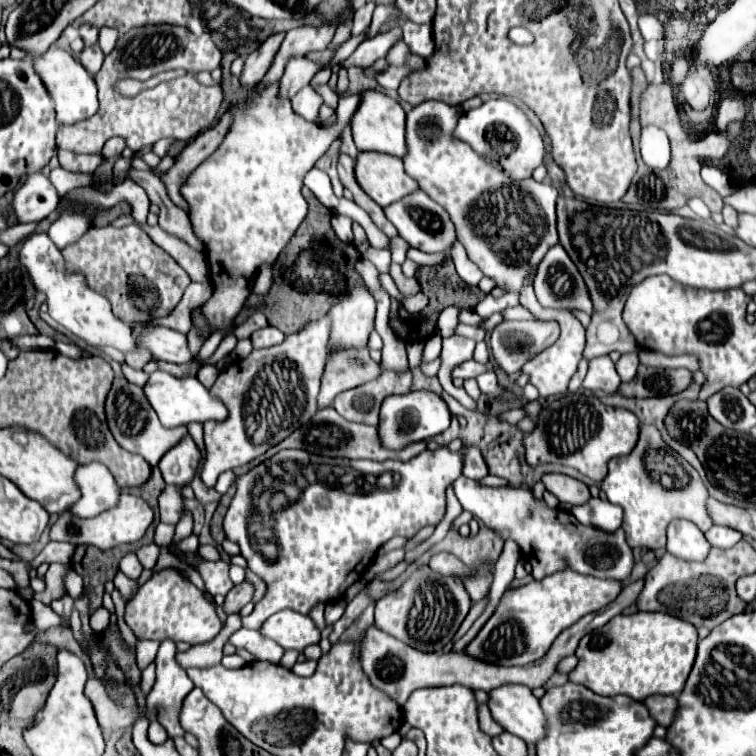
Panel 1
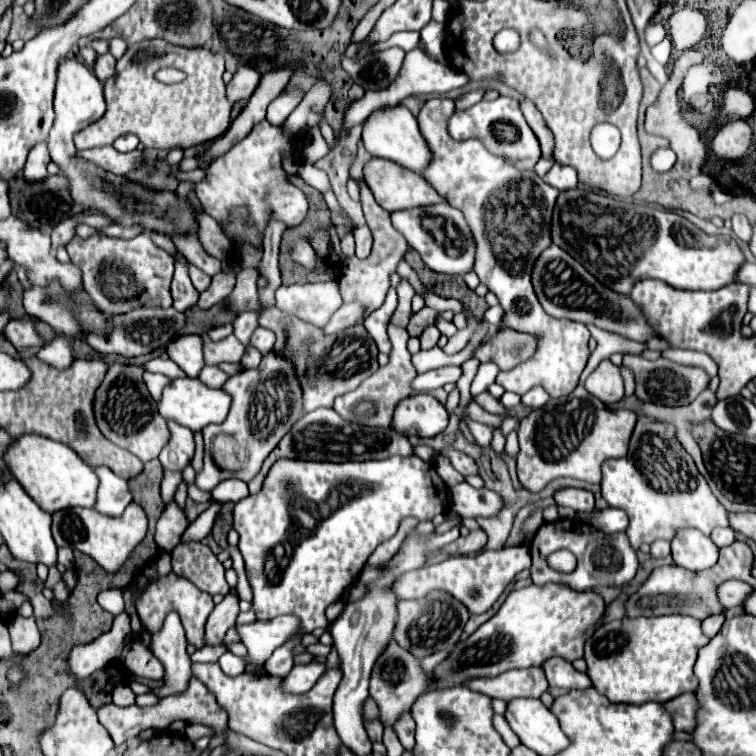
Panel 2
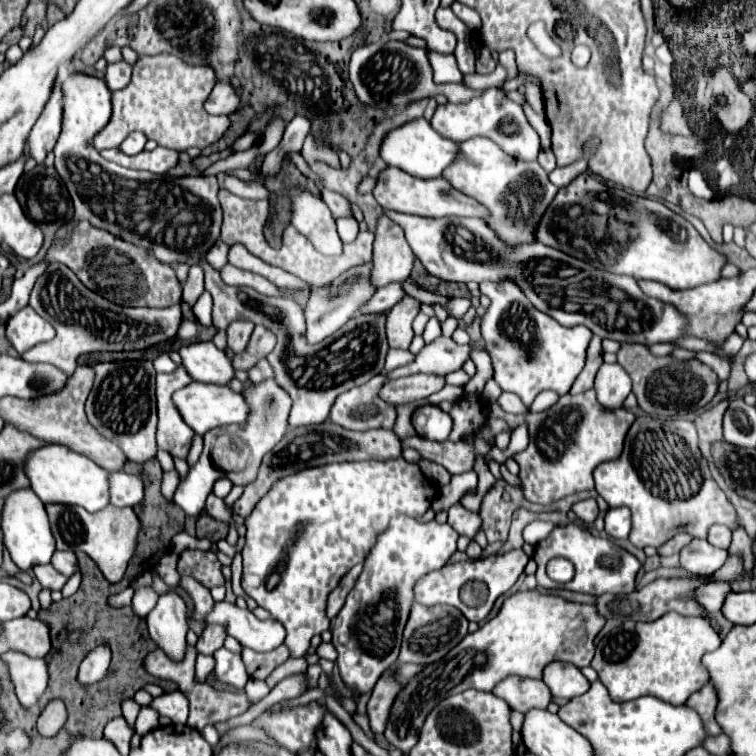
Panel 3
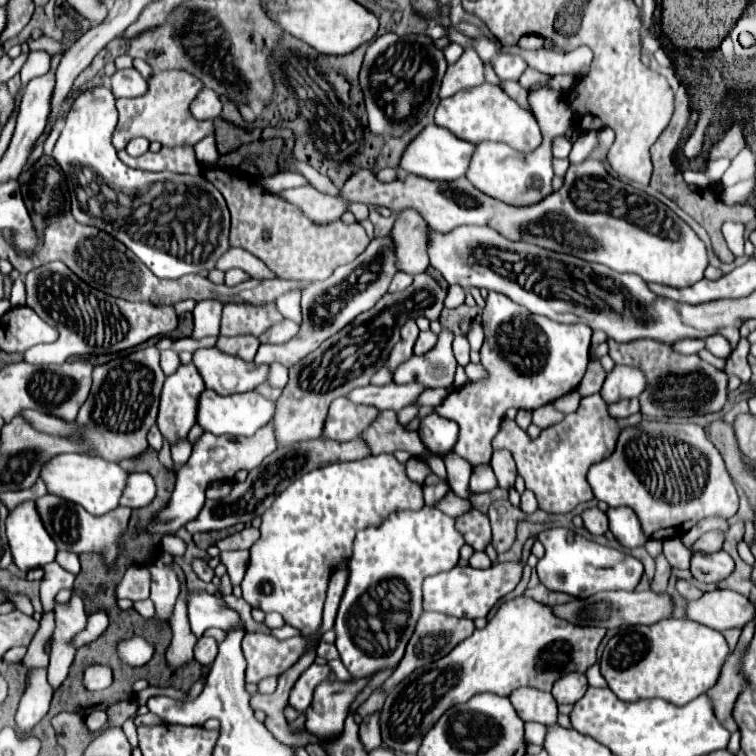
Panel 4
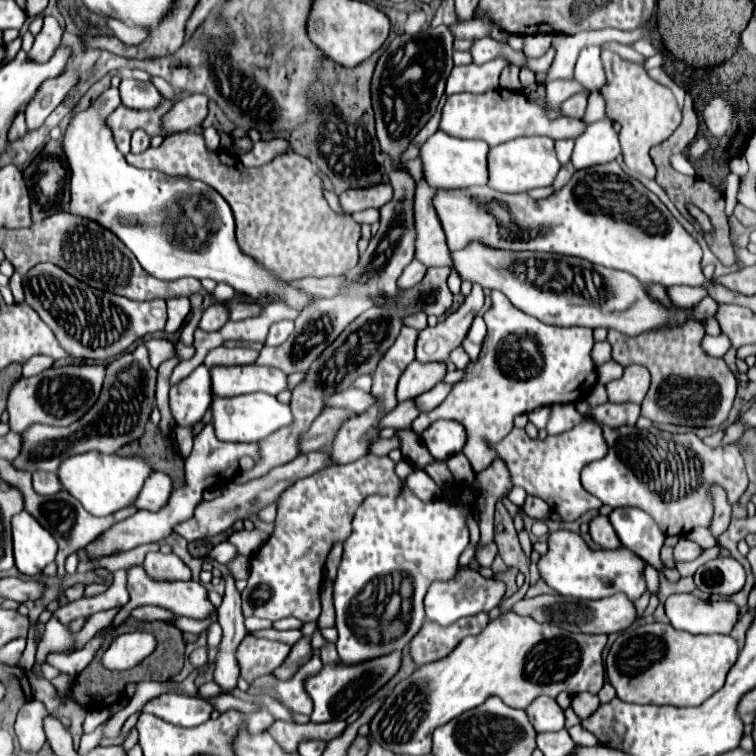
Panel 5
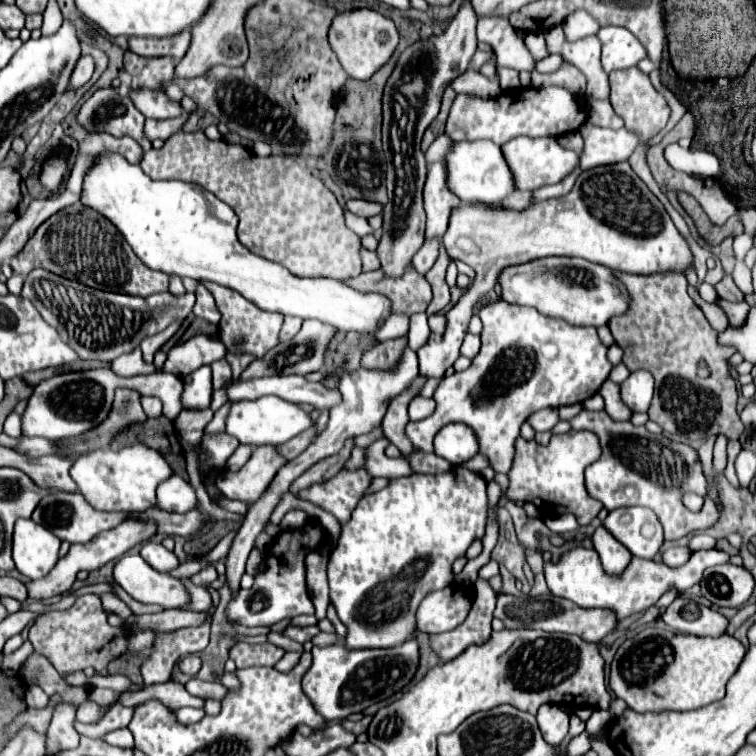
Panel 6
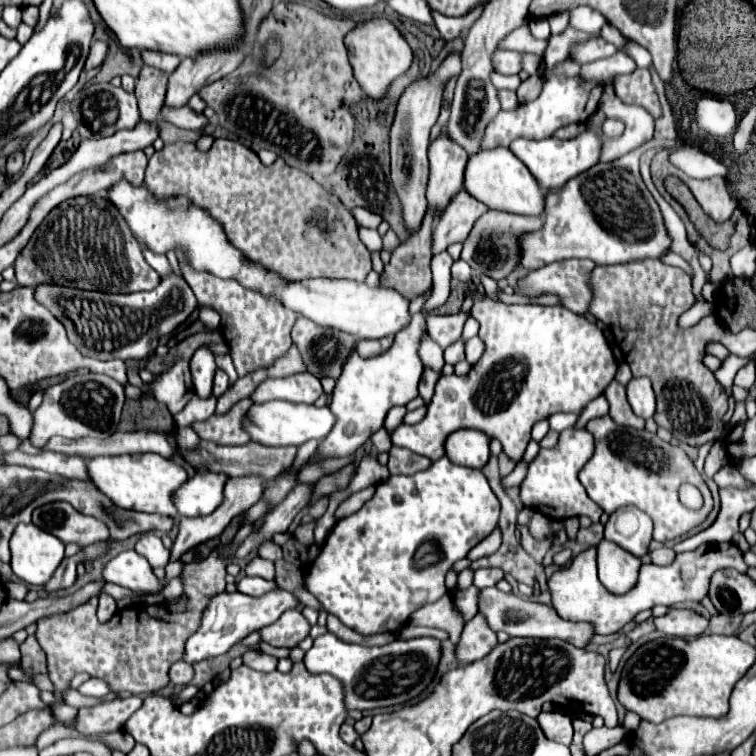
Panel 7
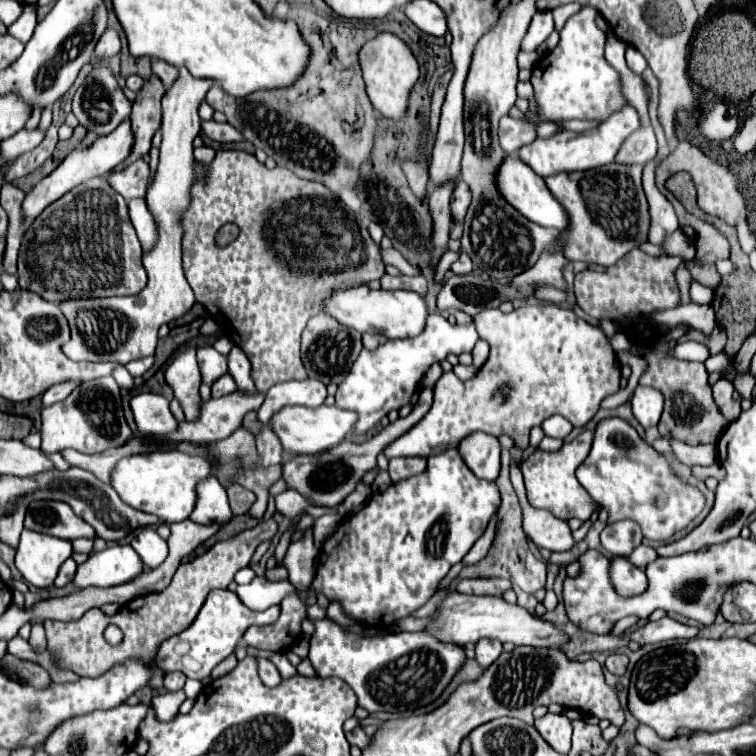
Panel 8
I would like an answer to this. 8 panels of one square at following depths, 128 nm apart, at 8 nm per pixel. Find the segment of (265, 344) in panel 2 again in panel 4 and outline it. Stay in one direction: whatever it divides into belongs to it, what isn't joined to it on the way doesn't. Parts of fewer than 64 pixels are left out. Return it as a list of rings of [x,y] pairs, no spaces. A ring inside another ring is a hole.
[[[284,320],[282,324],[276,324],[272,328],[268,328],[264,334],[260,334],[260,342],[262,344],[282,344],[282,342],[288,342],[292,336],[296,336],[296,326],[292,320]]]

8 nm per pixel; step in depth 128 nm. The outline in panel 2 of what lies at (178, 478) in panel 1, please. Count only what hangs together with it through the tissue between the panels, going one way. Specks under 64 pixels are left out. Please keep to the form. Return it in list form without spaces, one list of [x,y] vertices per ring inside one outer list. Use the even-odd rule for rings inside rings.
[[[168,422],[168,428],[172,436],[170,436],[170,442],[160,452],[160,462],[164,470],[182,472],[194,456],[194,436],[190,428],[184,428],[174,422]]]

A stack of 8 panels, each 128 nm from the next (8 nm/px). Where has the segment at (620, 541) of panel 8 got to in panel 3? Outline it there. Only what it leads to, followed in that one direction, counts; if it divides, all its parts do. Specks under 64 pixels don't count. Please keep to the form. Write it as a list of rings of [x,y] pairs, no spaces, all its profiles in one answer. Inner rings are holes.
[[[610,508],[606,512],[606,534],[614,540],[626,540],[630,534],[630,510]],[[714,582],[714,584],[698,588],[696,590],[696,598],[708,610],[710,616],[716,616],[720,606],[724,604],[724,596],[728,596],[728,590],[732,590],[728,582],[718,582],[718,584]]]

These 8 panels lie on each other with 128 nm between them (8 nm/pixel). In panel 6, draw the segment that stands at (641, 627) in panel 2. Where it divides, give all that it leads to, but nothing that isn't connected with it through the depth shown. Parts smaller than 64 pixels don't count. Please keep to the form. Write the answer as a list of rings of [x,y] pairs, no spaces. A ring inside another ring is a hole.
[[[644,628],[634,638],[622,642],[616,650],[610,668],[610,688],[614,696],[622,698],[628,708],[636,712],[660,712],[660,710],[694,710],[712,700],[720,700],[726,694],[726,682],[738,670],[746,648],[730,634],[722,634],[718,638],[698,638],[688,634],[678,634],[664,628]]]

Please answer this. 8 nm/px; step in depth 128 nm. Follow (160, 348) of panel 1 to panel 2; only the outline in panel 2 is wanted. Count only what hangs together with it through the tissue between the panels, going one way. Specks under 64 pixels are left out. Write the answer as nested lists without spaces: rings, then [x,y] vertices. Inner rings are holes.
[[[182,334],[174,338],[168,346],[166,352],[170,360],[174,360],[190,378],[196,378],[204,366],[202,360],[202,338],[196,334]]]

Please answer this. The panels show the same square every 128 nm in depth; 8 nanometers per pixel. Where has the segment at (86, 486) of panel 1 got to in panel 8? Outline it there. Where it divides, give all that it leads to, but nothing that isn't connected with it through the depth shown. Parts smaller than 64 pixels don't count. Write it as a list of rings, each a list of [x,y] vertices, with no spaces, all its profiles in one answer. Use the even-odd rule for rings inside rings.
[[[216,476],[200,480],[200,484],[196,484],[196,494],[198,494],[196,508],[190,514],[192,522],[210,524],[210,522],[228,522],[232,518],[226,488],[218,482]]]

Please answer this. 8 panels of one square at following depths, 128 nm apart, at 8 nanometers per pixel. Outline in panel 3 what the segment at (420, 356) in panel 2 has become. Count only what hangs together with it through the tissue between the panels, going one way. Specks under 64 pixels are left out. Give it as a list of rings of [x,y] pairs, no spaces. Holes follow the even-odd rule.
[[[388,348],[388,356],[386,356],[386,366],[384,366],[384,374],[390,372],[396,366],[404,366],[404,364],[412,364],[414,354],[408,350],[400,350],[400,348]]]

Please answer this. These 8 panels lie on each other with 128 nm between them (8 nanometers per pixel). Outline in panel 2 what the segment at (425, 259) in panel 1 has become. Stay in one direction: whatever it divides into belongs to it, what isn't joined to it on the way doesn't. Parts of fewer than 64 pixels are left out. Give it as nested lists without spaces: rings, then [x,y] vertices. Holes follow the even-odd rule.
[[[302,164],[302,166],[298,168],[298,176],[300,176],[306,184],[310,184],[312,188],[316,188],[320,194],[324,194],[324,192],[330,190],[330,182],[328,182],[326,172],[324,172],[324,170],[318,170],[318,168],[312,166],[312,164]]]

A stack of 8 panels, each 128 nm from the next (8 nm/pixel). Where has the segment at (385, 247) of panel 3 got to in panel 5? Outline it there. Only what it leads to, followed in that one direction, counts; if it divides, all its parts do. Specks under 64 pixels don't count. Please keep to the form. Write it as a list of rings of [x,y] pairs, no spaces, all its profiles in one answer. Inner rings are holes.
[[[424,179],[416,184],[414,198],[414,224],[416,224],[416,260],[420,260],[426,268],[430,266],[450,266],[448,260],[448,246],[446,238],[440,226],[440,220],[436,216],[436,210],[432,208],[432,196],[434,188],[430,188]]]

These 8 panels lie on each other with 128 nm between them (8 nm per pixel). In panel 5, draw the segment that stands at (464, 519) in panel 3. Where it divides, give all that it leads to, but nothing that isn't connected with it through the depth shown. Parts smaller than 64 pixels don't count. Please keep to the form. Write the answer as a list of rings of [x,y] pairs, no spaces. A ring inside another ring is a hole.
[[[490,542],[486,546],[476,546],[476,560],[480,566],[492,566],[492,560],[496,556],[496,544]]]

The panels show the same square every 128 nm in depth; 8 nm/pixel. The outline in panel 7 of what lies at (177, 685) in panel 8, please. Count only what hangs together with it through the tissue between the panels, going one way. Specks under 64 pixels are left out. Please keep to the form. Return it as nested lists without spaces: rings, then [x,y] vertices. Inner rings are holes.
[[[184,660],[172,664],[172,668],[170,668],[170,680],[174,684],[190,684],[192,676],[194,676],[194,668],[192,668],[192,664],[188,664]]]

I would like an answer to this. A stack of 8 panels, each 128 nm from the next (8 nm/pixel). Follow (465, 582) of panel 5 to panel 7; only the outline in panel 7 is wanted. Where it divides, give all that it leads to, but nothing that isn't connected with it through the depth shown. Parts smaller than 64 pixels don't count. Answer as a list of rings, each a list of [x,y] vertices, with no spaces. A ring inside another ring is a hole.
[[[444,594],[440,600],[422,606],[410,616],[410,622],[416,626],[432,626],[448,632],[448,638],[452,644],[460,640],[460,632],[464,628],[464,618],[454,606],[454,598],[450,594]]]

